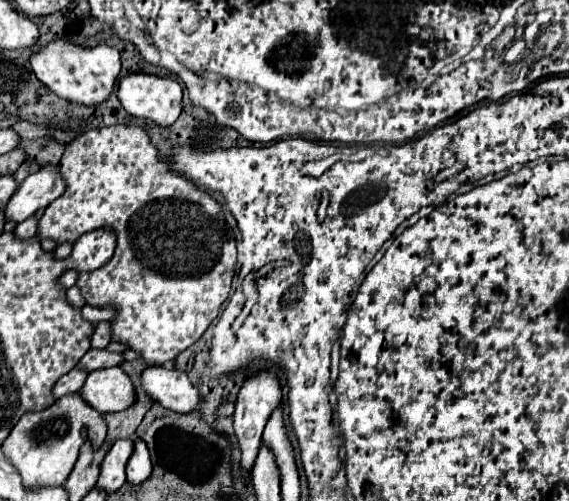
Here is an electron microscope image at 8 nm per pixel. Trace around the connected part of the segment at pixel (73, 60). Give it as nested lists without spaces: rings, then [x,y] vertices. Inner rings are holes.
[[[64,39],[50,43],[48,47],[36,51],[30,59],[34,75],[58,97],[78,103],[78,105],[100,105],[104,103],[118,81],[120,75],[120,53],[108,45],[100,45],[94,49],[76,47]]]

